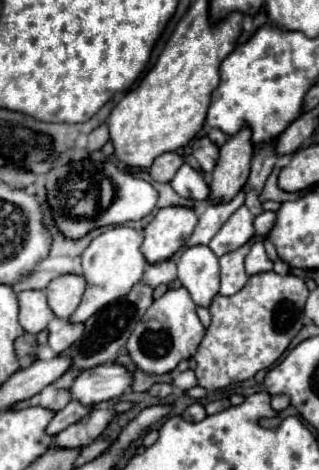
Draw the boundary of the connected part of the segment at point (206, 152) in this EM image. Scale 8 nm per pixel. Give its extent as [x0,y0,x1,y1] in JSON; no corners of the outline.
[193,136,219,174]

